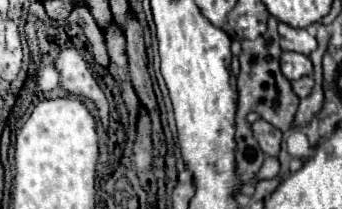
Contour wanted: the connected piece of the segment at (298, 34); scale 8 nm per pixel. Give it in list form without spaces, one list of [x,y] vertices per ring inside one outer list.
[[[279,23],[279,35],[281,35],[283,51],[295,51],[295,53],[309,55],[317,49],[317,39],[311,37],[305,29],[295,29],[285,23]]]

